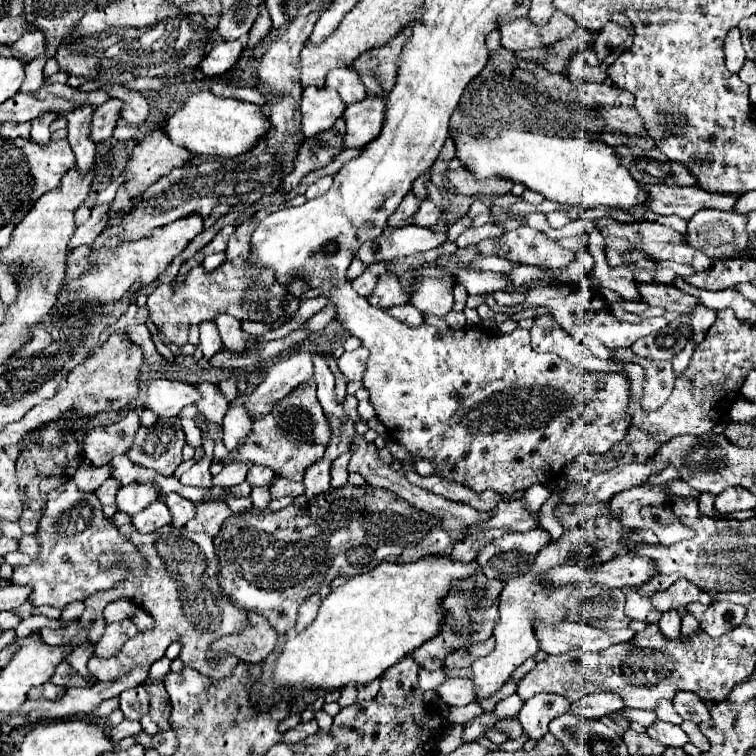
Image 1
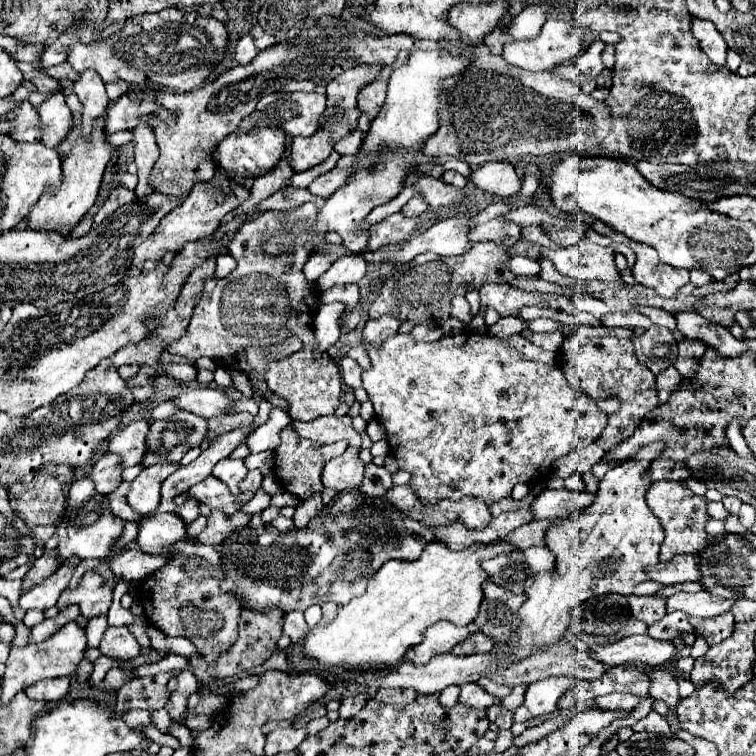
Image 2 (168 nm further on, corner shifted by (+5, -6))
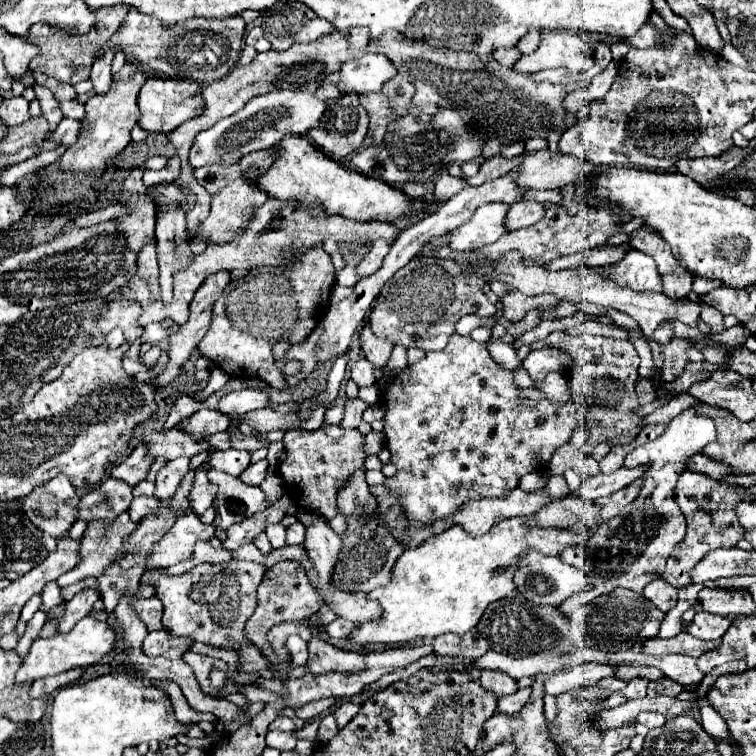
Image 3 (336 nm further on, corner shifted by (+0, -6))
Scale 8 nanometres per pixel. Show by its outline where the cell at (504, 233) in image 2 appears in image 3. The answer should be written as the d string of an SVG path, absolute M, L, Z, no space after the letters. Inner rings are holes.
M528 200L528 202L516 202L510 206L508 210L508 218L506 218L506 226L508 230L518 230L518 228L528 228L536 222L540 222L544 218L544 206L536 200Z

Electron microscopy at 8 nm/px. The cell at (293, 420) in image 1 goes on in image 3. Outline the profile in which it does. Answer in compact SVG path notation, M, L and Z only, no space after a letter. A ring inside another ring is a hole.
M322 426L314 432L306 430L290 430L284 436L286 460L278 466L282 474L286 492L296 500L296 504L304 510L314 510L316 514L332 520L336 516L336 494L348 484L356 470L364 468L366 448L364 436L358 430L346 430L342 426Z

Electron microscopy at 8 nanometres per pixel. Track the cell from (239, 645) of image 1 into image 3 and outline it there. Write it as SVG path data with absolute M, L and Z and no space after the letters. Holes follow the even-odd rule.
M286 560L286 562L278 562L274 564L272 568L266 570L266 576L258 588L258 608L256 612L252 614L252 618L246 622L246 628L244 628L244 634L246 638L256 644L262 654L272 662L272 664L278 664L278 666L284 666L284 668L290 668L288 662L278 662L276 654L272 652L272 648L268 648L268 642L266 642L266 632L280 624L280 622L296 622L296 620L302 620L302 618L310 618L314 612L318 612L318 608L322 606L322 600L320 600L320 594L314 590L314 586L310 584L308 580L308 574L304 570L304 566L296 560Z

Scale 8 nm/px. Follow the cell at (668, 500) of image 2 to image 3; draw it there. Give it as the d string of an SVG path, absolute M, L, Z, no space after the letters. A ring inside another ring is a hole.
M684 472L676 484L674 490L674 500L678 502L680 510L686 516L688 522L688 532L684 536L684 540L674 548L672 556L668 558L666 570L664 570L664 580L674 586L674 588L684 588L690 586L690 568L700 562L710 550L716 548L734 548L738 544L738 540L744 538L744 528L738 522L738 514L736 514L736 506L740 502L754 502L754 496L740 496L738 494L738 486L730 486L730 484L720 484L718 480L712 480L710 476L704 474L696 474L696 472Z

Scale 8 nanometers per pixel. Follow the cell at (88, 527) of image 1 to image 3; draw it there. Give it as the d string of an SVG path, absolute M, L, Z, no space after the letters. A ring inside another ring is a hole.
M108 478L104 484L100 484L96 490L88 492L80 500L78 518L80 520L114 520L124 510L128 510L128 504L132 502L132 486L118 478Z

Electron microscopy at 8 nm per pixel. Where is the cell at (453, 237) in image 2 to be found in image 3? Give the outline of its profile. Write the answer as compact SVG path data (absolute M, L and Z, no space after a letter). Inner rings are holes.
M502 202L480 206L466 224L452 232L450 246L454 250L478 250L496 242L500 236L508 232L508 228L504 226L506 214L508 204Z

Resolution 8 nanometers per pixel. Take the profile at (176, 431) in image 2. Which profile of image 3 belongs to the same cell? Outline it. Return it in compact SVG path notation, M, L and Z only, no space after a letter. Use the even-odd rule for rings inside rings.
M198 410L188 418L188 424L182 428L194 436L212 436L216 432L224 432L230 426L230 418L218 410Z

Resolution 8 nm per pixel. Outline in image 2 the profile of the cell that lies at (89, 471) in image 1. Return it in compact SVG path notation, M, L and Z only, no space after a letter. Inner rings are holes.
M103 454L99 460L93 462L87 478L93 480L95 490L99 494L107 494L111 492L111 488L117 488L117 484L121 482L121 470L123 470L123 464L119 456Z

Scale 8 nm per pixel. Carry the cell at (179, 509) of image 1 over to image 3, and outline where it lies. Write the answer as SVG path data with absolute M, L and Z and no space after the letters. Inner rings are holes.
M198 468L198 470L196 470L194 484L192 484L192 492L190 492L190 496L188 496L188 500L190 500L192 508L194 508L194 514L198 514L198 516L202 516L202 514L206 512L206 508L212 506L214 496L216 496L216 492L218 492L216 484L212 484L212 482L208 480L206 472L208 472L206 468Z

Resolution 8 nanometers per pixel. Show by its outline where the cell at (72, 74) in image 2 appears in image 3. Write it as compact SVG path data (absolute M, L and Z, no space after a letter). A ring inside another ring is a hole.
M114 4L114 6L104 6L94 10L96 14L96 24L90 28L88 34L72 34L72 32L64 32L64 30L54 30L50 24L46 22L38 22L30 28L28 32L28 40L32 40L34 44L40 46L40 54L32 60L30 70L32 72L42 72L46 76L56 78L58 82L66 82L66 84L78 84L82 80L90 78L90 66L96 58L98 48L102 48L102 44L106 44L110 40L110 36L120 28L120 24L124 22L126 14L128 14L128 6L126 4Z

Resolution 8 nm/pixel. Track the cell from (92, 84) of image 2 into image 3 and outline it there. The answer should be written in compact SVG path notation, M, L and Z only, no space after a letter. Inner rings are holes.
M106 50L102 52L94 64L92 64L92 74L90 74L90 80L94 84L94 90L96 94L104 94L108 92L110 88L110 82L112 82L112 72L110 72L110 64L112 64L112 58L114 58L114 50Z

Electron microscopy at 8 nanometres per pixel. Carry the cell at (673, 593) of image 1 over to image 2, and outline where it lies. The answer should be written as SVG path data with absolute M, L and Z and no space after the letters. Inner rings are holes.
M679 592L679 594L671 596L671 598L667 598L667 612L681 610L681 612L685 612L689 616L699 616L699 618L723 614L731 606L733 606L733 600L711 596L707 592L697 592L697 594Z

